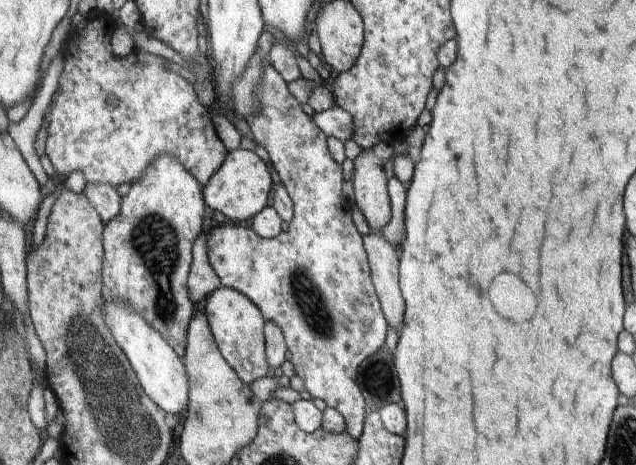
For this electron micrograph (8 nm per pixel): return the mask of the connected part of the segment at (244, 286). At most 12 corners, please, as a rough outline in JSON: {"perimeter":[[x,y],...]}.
{"perimeter":[[270,61],[247,125],[294,205],[271,239],[211,227],[207,263],[277,323],[358,440],[386,345],[327,136]]}

